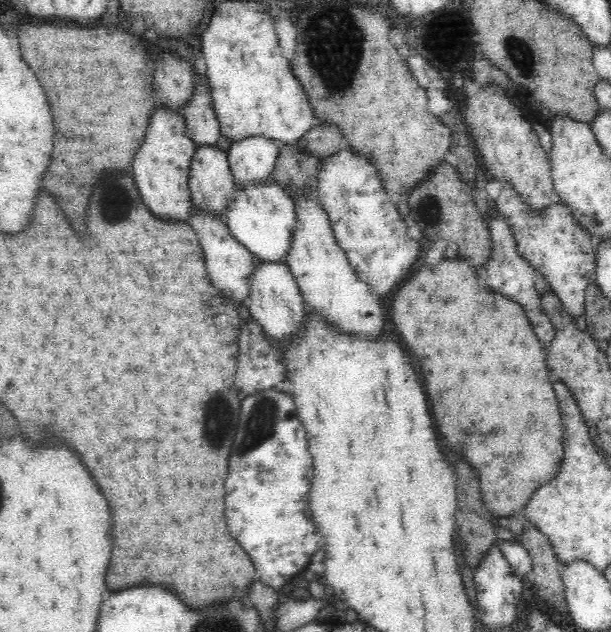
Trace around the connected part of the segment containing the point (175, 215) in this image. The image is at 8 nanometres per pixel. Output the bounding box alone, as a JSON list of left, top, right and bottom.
[133,105,196,222]

